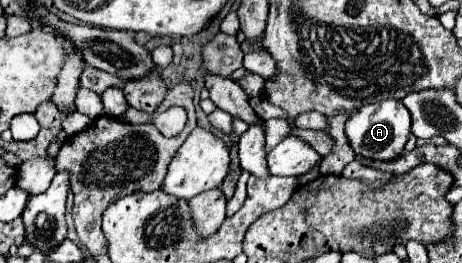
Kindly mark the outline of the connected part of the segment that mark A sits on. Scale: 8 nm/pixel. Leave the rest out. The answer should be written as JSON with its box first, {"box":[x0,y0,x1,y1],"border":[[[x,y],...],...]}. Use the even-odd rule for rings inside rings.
{"box":[345,100,411,160],"border":[[[385,100],[379,104],[363,106],[361,110],[353,112],[345,124],[345,134],[349,138],[353,152],[367,160],[391,160],[401,156],[409,132],[411,132],[409,110],[403,106],[401,100]]]}

